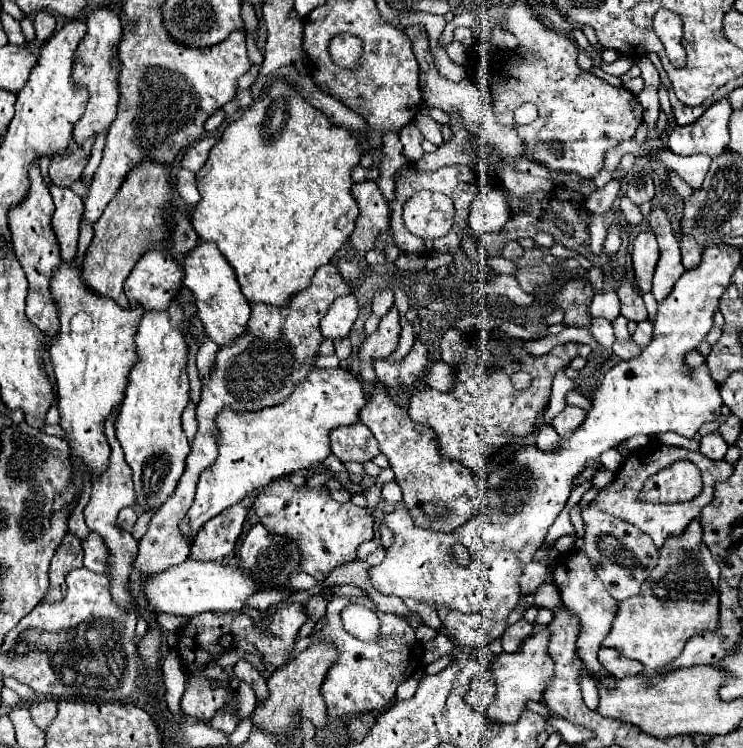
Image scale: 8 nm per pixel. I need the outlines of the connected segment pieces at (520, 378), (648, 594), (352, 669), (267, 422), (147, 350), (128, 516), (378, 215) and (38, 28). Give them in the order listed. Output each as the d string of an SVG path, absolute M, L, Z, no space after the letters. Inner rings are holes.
M524 371L512 373L512 375L510 375L510 379L512 379L514 389L518 389L518 391L528 389L528 387L530 387L530 383L532 383L532 375L530 375L530 373L524 373Z
M692 519L684 533L668 537L660 547L660 561L646 577L638 595L620 601L612 629L602 647L616 647L626 657L638 659L648 671L670 665L684 649L686 641L718 621L718 579L720 569L710 549L702 541L700 519Z
M364 595L362 599L350 599L350 597L334 597L328 603L328 625L312 635L314 641L330 641L338 647L340 657L338 663L332 665L328 677L322 683L322 697L326 701L328 707L328 717L344 717L344 715L358 715L358 713L372 713L372 711L382 711L386 709L396 695L396 687L400 683L404 683L422 663L424 663L424 647L422 643L416 639L414 629L410 627L406 617L400 615L392 615L392 613L382 613L376 609L376 605ZM348 603L362 603L370 609L376 611L376 615L380 617L380 635L382 639L378 643L364 643L356 637L352 637L350 633L344 631L342 627L342 619L340 619L340 611L348 605Z
M314 367L308 379L302 381L302 385L282 405L262 409L258 413L234 413L230 409L222 411L218 417L218 459L202 473L196 499L182 521L182 531L196 535L208 519L242 501L250 491L266 487L272 479L282 475L322 463L330 455L328 433L340 425L360 423L360 411L366 403L368 397L362 383L348 369Z
M178 297L172 299L166 311L144 311L134 345L136 363L130 369L128 385L120 415L116 419L116 437L124 449L126 463L134 475L138 509L158 509L174 491L176 481L184 471L186 455L190 453L188 439L180 425L180 415L190 403L188 391L188 343L184 339L186 315Z
M126 507L126 509L122 509L122 511L118 513L118 525L120 525L122 529L126 529L128 533L132 533L132 529L134 529L134 525L136 525L136 519L138 519L138 515L136 515L136 511L134 511L132 507Z
M376 181L356 183L352 187L352 195L360 207L360 215L350 241L358 251L370 251L374 237L390 227L390 207Z
M38 11L34 15L34 31L36 31L36 41L44 43L56 31L54 15L48 11Z

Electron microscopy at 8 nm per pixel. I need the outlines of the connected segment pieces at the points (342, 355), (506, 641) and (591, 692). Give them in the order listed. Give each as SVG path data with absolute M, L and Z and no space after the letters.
M335 339L333 341L335 354L342 361L347 359L352 351L352 346L349 339Z
M520 619L518 623L510 625L504 635L502 635L502 647L506 653L514 653L518 651L518 647L524 643L526 637L530 637L534 633L534 625L526 623L524 619Z
M582 669L582 695L584 695L584 703L594 709L594 705L598 705L598 681L594 681L592 673L588 673L586 669Z

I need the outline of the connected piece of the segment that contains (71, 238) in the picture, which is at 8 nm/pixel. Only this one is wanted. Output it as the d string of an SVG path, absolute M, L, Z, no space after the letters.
M50 185L50 195L56 205L52 215L52 229L62 249L62 261L70 261L70 257L74 257L78 251L78 225L82 219L84 203L70 187Z

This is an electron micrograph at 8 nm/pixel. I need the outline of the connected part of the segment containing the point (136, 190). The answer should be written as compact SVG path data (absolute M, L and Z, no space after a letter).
M140 161L124 179L116 197L108 203L98 223L94 223L94 239L84 257L84 281L96 293L114 297L122 307L128 307L124 281L138 259L154 245L169 236L168 209L172 206L170 163Z

